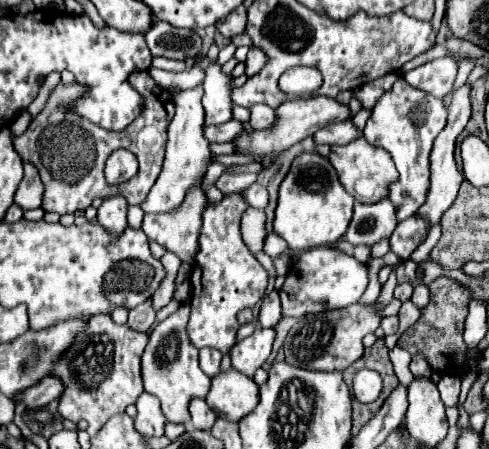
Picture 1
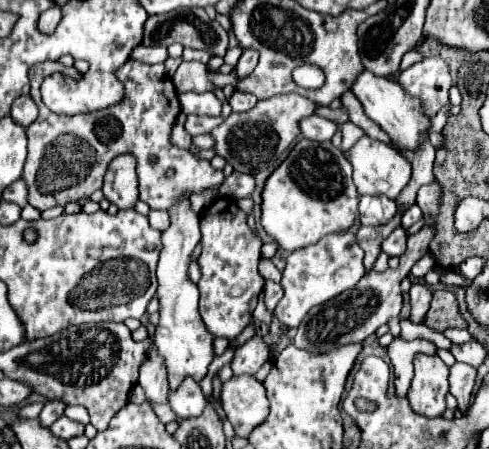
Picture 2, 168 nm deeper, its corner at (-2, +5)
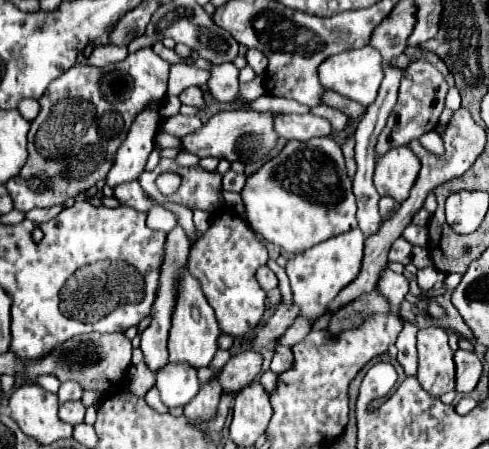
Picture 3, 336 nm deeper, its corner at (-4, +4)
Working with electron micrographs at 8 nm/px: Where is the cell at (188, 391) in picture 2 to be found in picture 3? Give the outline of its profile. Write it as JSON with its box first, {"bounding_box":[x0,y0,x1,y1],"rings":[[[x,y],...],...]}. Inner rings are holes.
{"bounding_box":[156,362,198,408],"rings":[[[168,362],[156,374],[156,388],[160,390],[162,402],[168,408],[186,406],[198,392],[198,376],[190,364],[172,364]]]}

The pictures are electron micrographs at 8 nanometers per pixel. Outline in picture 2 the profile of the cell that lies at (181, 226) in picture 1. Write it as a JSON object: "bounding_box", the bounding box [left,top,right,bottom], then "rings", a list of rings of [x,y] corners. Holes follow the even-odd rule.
{"bounding_box":[148,211,170,231],"rings":[[[150,211],[148,213],[148,219],[150,219],[150,225],[158,231],[166,231],[166,227],[170,225],[170,217],[164,215],[164,213],[156,213],[156,211]]]}

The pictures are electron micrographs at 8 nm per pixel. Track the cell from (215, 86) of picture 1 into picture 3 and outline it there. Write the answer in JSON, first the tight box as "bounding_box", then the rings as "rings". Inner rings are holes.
{"bounding_box":[178,86,206,108],"rings":[[[188,86],[186,90],[180,92],[178,98],[180,98],[182,104],[190,104],[190,106],[196,106],[196,108],[206,108],[204,98],[202,98],[202,90],[198,86]]]}

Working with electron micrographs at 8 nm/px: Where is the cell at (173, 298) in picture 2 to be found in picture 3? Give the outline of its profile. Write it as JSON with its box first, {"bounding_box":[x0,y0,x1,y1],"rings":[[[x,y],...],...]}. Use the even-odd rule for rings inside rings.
{"bounding_box":[168,268,220,368],"rings":[[[184,268],[180,274],[178,302],[176,302],[176,310],[172,314],[172,328],[170,328],[170,338],[168,338],[170,362],[188,362],[194,368],[208,366],[218,350],[218,344],[216,344],[218,336],[220,336],[220,328],[216,324],[214,312],[212,312],[208,300],[204,298],[196,278],[188,272],[188,268]]]}

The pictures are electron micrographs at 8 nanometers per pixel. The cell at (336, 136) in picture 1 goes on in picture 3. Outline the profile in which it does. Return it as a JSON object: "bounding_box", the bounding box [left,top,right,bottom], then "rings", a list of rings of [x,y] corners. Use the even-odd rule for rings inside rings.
{"bounding_box":[274,114,332,142],"rings":[[[278,114],[274,120],[274,128],[280,138],[286,138],[286,140],[296,138],[300,142],[306,142],[316,136],[330,136],[330,132],[332,132],[332,126],[328,120],[312,116],[312,114],[304,114],[304,116]]]}

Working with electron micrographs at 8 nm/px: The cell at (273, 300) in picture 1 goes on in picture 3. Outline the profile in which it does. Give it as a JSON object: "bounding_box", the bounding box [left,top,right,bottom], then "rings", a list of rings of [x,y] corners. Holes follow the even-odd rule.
{"bounding_box":[256,264,278,292],"rings":[[[266,264],[258,268],[258,274],[256,274],[256,276],[258,276],[258,282],[262,284],[262,288],[264,288],[266,292],[278,286],[278,278],[276,278],[276,274],[274,274]]]}

